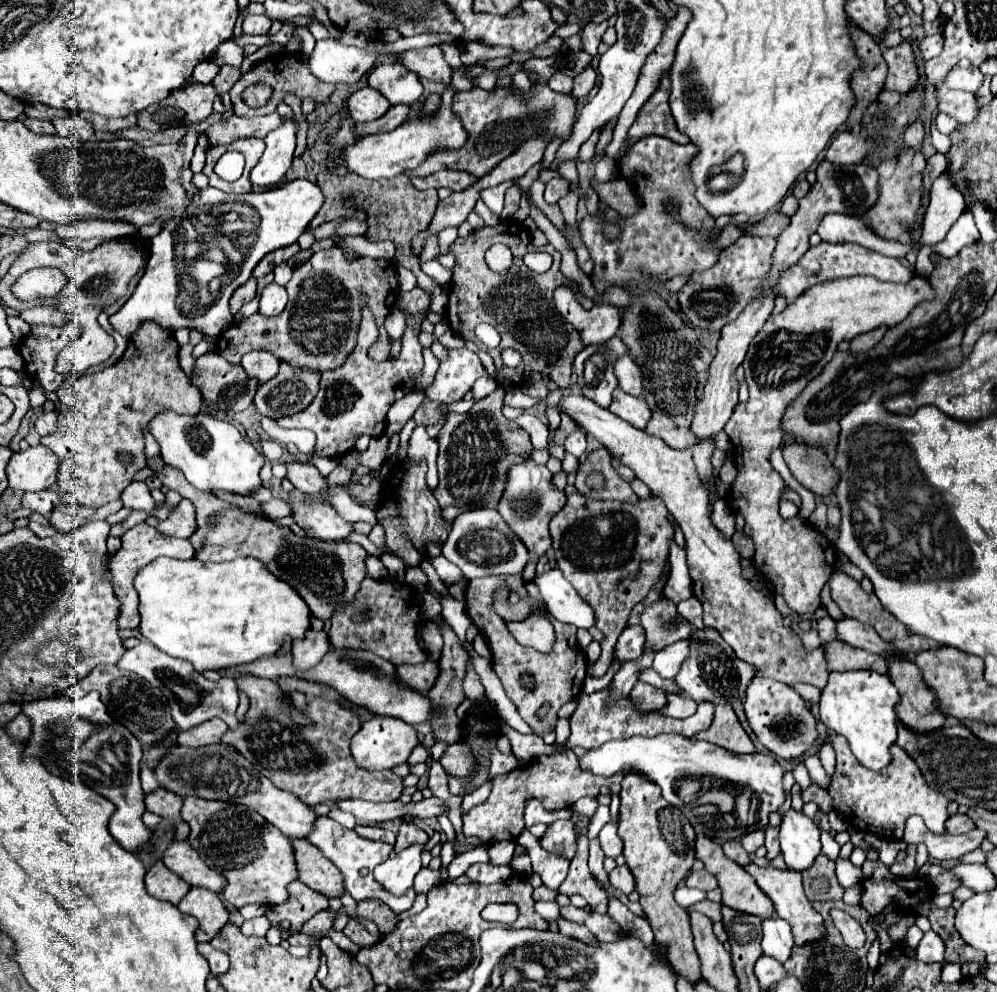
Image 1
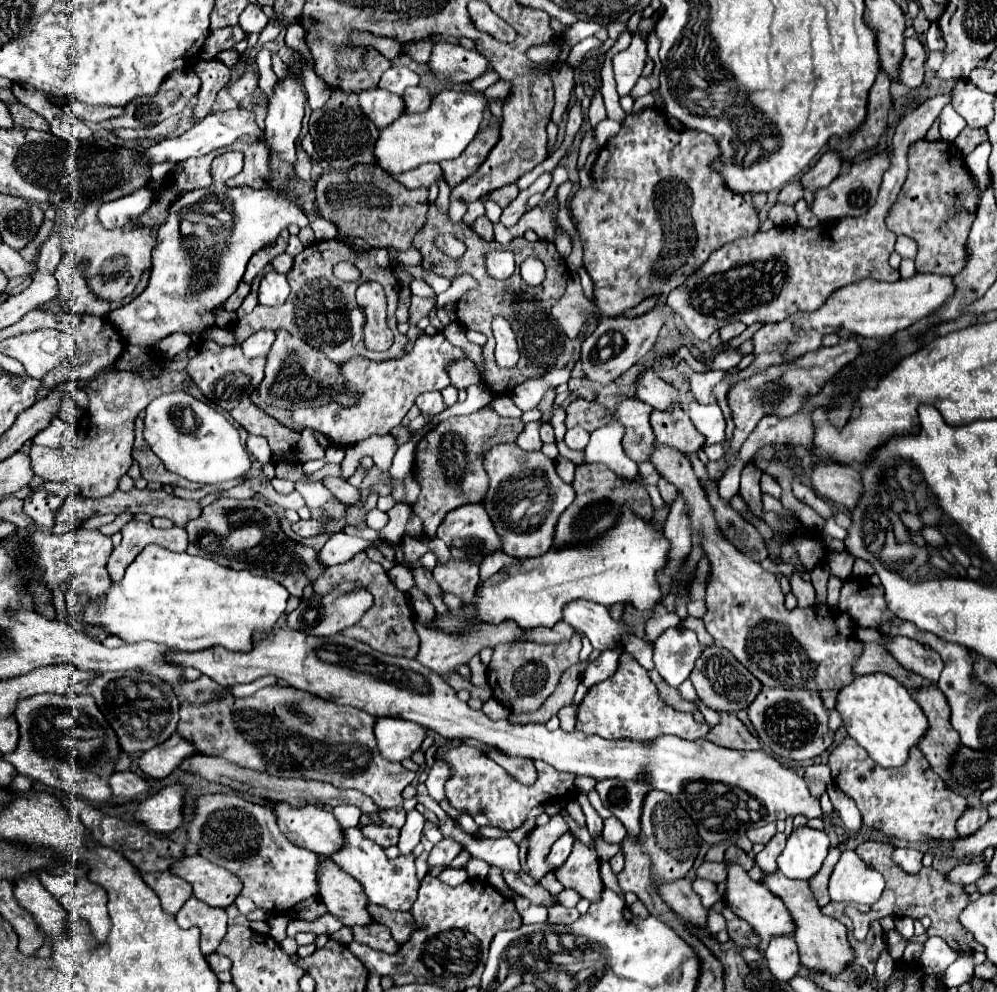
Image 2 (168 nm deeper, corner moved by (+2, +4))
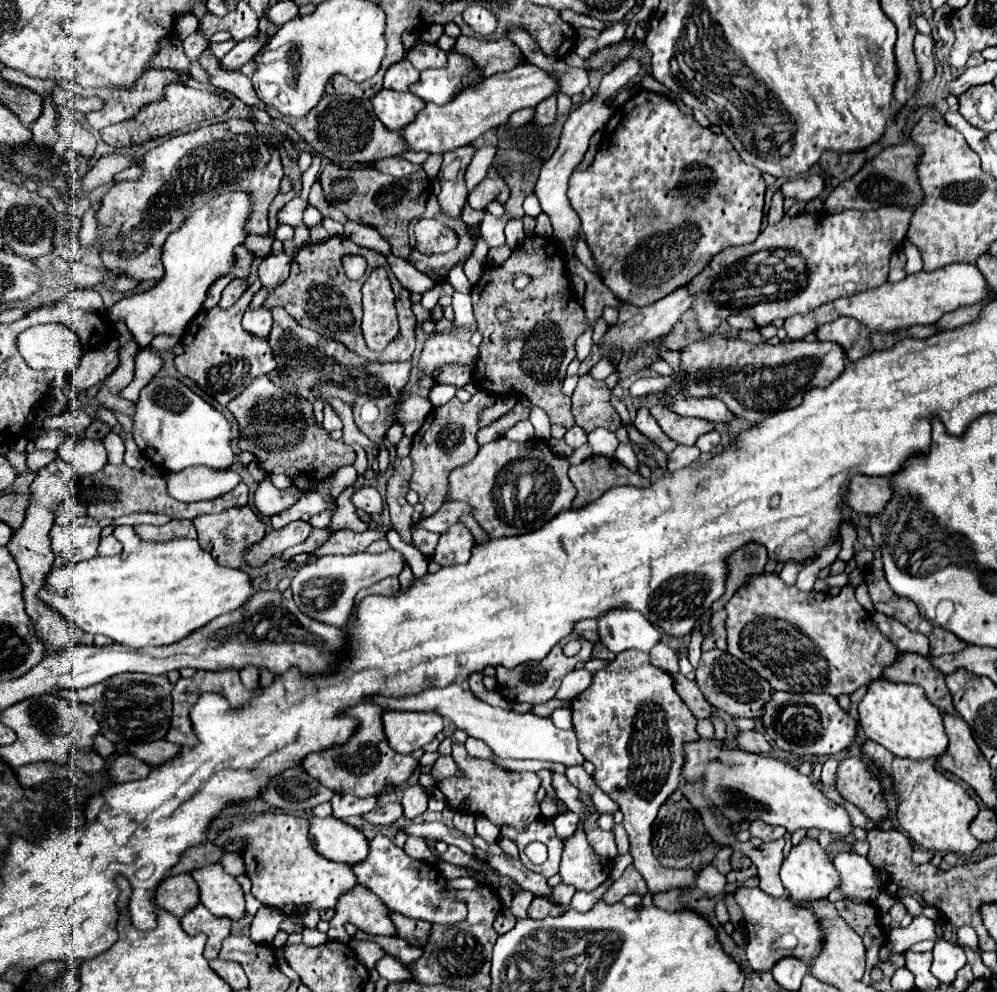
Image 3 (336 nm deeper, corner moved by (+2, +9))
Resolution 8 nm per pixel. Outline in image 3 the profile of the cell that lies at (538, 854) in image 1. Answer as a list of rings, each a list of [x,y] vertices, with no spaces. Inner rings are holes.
[[[574,812],[556,816],[556,834],[560,840],[568,840],[574,834],[576,826],[578,826],[578,816]]]

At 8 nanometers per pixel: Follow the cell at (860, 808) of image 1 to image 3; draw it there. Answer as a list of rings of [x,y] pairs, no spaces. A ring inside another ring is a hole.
[[[872,740],[862,746],[862,752],[874,762],[878,762],[898,786],[900,806],[896,818],[900,826],[910,834],[914,844],[922,846],[924,850],[954,854],[972,854],[980,846],[980,840],[970,834],[970,822],[978,816],[980,806],[968,796],[968,792],[960,784],[948,780],[944,774],[934,770],[934,758],[922,762],[896,758]]]

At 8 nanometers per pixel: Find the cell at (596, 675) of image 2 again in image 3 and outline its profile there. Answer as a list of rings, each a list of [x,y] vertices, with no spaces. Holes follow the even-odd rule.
[[[584,668],[572,670],[568,676],[564,676],[562,686],[560,686],[560,690],[556,692],[554,698],[558,698],[558,700],[572,700],[580,692],[584,692],[590,686],[590,682],[592,682],[592,674],[588,670],[584,670]]]

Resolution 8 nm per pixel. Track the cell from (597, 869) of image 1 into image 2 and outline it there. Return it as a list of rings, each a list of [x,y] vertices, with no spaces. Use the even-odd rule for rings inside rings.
[[[580,793],[580,795],[578,795],[578,803],[582,805],[582,811],[584,811],[584,815],[586,815],[588,831],[590,831],[590,835],[592,835],[592,839],[596,839],[596,837],[600,835],[600,831],[602,831],[602,817],[592,809],[586,793]]]

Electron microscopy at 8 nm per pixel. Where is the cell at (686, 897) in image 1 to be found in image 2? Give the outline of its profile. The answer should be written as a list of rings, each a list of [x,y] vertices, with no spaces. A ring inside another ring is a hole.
[[[696,879],[696,881],[692,883],[692,889],[704,899],[704,907],[706,907],[706,909],[708,909],[710,905],[714,905],[716,901],[720,901],[720,895],[716,893],[716,885],[710,883],[710,881],[700,881],[700,879]]]

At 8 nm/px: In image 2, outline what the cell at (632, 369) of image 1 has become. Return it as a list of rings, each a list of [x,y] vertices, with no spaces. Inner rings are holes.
[[[646,367],[636,375],[636,397],[654,409],[668,409],[672,403],[678,403],[678,391],[662,381],[652,367]]]

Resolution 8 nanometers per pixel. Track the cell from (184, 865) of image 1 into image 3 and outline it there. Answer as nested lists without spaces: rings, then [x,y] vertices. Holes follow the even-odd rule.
[[[220,864],[194,870],[192,876],[200,886],[200,902],[216,916],[240,920],[246,916],[244,892],[234,876],[228,876]]]

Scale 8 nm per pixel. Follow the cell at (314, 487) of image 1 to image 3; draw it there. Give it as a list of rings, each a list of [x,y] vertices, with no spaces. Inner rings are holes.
[[[364,486],[362,490],[352,494],[352,502],[358,510],[364,510],[366,514],[380,514],[382,512],[382,498],[376,488]]]

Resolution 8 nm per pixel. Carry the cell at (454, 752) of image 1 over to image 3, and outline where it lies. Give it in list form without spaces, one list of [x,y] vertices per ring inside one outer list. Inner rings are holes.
[[[452,744],[452,758],[462,774],[444,778],[438,788],[446,796],[450,808],[466,812],[466,814],[480,814],[492,820],[494,824],[506,824],[512,828],[526,828],[530,822],[540,818],[540,804],[536,792],[540,788],[540,778],[534,772],[510,772],[498,768],[496,764],[468,756],[464,744]]]

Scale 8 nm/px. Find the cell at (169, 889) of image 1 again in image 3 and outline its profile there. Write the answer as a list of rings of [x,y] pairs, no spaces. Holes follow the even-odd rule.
[[[178,874],[166,878],[156,890],[156,906],[182,918],[200,902],[198,884],[190,874]]]

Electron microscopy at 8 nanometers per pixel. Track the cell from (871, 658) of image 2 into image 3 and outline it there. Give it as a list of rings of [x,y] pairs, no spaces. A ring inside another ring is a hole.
[[[904,652],[896,658],[896,662],[890,668],[884,670],[884,676],[892,682],[906,682],[906,684],[922,686],[928,700],[932,700],[932,704],[936,704],[942,712],[948,712],[948,714],[954,712],[952,696],[946,688],[944,674],[938,672],[938,668],[934,668],[928,658],[920,654]]]

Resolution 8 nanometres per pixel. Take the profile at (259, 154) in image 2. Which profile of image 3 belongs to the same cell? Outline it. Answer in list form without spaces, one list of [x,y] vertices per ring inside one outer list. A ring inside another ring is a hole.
[[[224,120],[202,126],[182,136],[172,136],[164,144],[148,150],[140,166],[142,176],[138,180],[122,180],[114,184],[104,196],[98,210],[98,230],[106,236],[106,248],[102,250],[104,268],[118,268],[126,272],[128,278],[136,280],[160,280],[164,276],[160,256],[168,234],[180,228],[180,224],[188,218],[190,210],[208,204],[208,200],[212,200],[212,196],[220,196],[220,192],[248,192],[248,196],[252,196],[252,218],[248,220],[246,228],[250,234],[268,234],[268,206],[278,194],[278,178],[282,178],[282,164],[274,140],[270,136],[258,134],[252,122]]]

